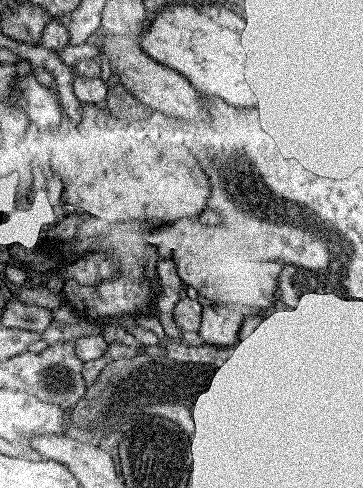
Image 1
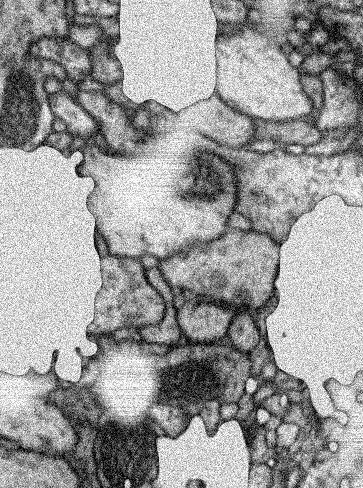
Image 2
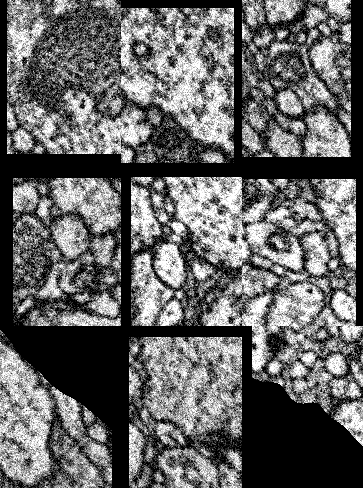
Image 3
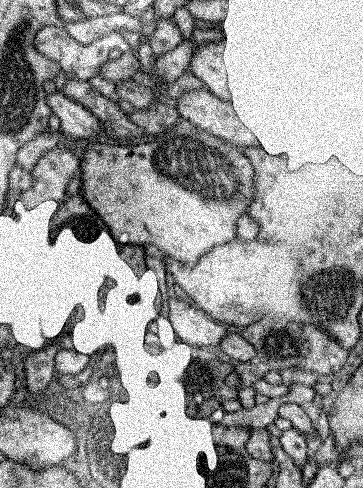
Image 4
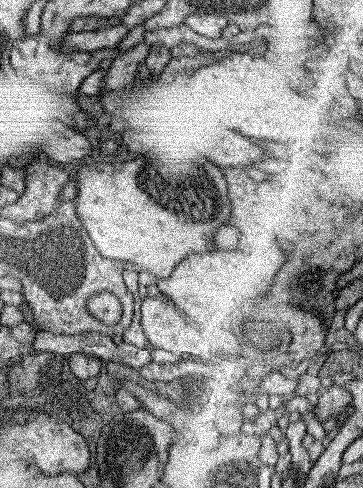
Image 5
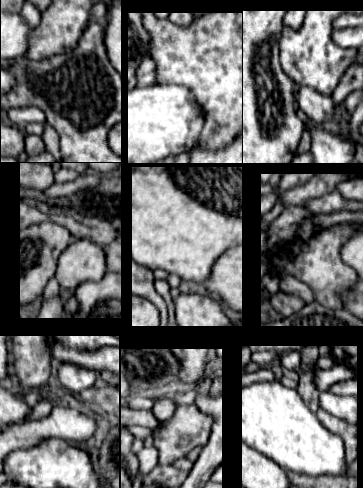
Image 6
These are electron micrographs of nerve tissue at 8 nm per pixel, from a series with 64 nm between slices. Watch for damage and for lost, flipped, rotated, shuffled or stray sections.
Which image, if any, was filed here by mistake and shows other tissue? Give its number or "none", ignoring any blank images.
3

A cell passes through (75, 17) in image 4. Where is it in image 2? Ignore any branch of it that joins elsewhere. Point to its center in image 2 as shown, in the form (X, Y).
(112, 28)

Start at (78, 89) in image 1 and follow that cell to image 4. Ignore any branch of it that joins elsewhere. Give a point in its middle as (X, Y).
(141, 97)

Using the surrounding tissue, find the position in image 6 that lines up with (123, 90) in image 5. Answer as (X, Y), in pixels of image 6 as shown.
(272, 254)

